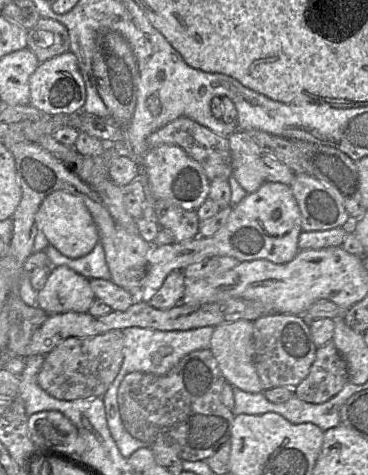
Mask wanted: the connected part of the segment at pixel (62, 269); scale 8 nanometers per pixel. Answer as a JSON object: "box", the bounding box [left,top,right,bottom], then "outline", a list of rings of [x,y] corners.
{"box":[37,265,95,315],"outline":[[[65,265],[52,266],[37,294],[38,307],[48,315],[86,313],[95,299],[90,281]]]}

